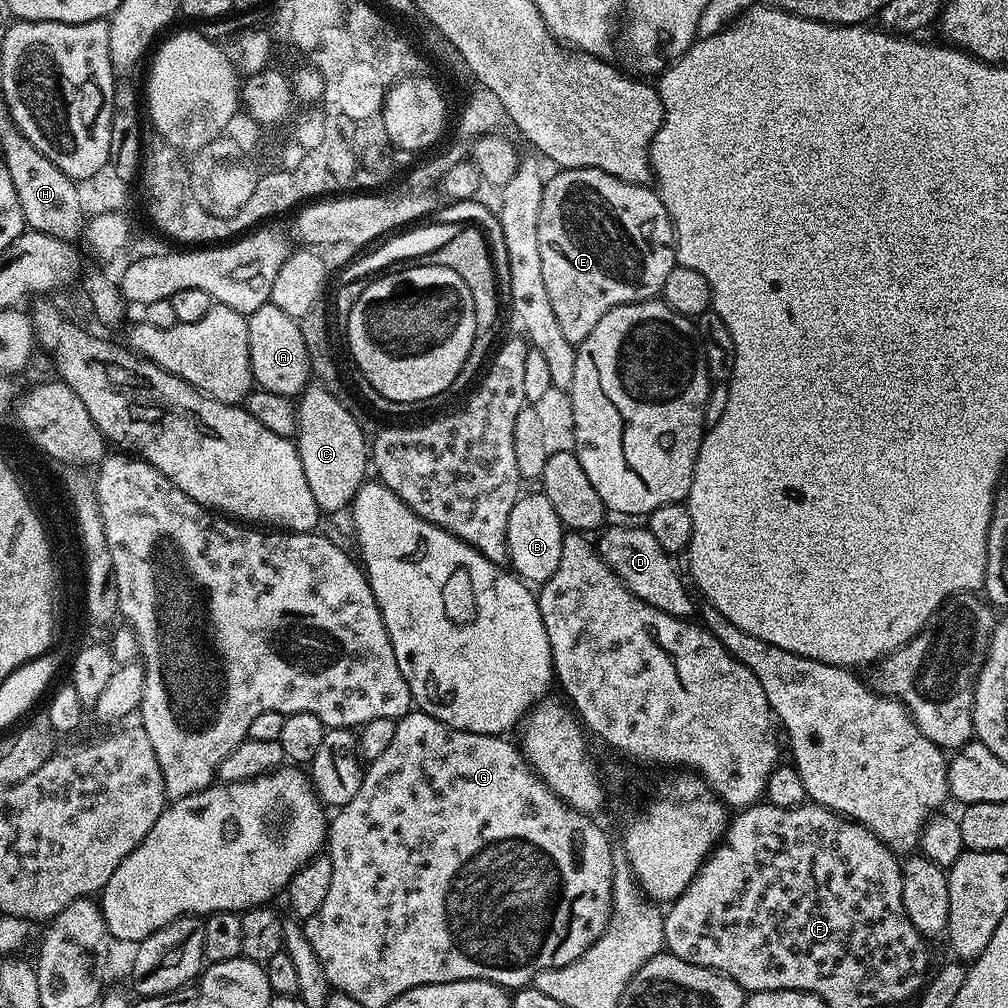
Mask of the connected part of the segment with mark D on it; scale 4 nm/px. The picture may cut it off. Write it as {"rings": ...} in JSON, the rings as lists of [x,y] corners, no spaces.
{"rings":[[[626,526],[607,527],[597,539],[597,551],[604,561],[611,566],[612,572],[640,601],[646,602],[663,613],[680,619],[691,619],[696,612],[682,579],[683,575],[676,569],[675,561],[669,553],[662,550],[657,539],[647,527],[628,528]]]}

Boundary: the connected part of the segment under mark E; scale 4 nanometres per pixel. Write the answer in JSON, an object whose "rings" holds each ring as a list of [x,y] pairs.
{"rings":[[[561,168],[553,173],[553,176],[549,175],[545,179],[542,204],[538,210],[538,250],[542,257],[542,279],[546,282],[546,294],[550,294],[550,306],[554,306],[554,318],[558,318],[558,326],[562,326],[562,334],[566,334],[571,344],[579,346],[586,338],[586,334],[590,334],[590,330],[598,326],[602,314],[614,310],[614,306],[651,300],[663,293],[664,283],[666,277],[670,275],[670,270],[678,267],[676,234],[672,231],[672,220],[668,217],[666,206],[660,200],[659,192],[651,187],[622,182],[597,168]]]}

